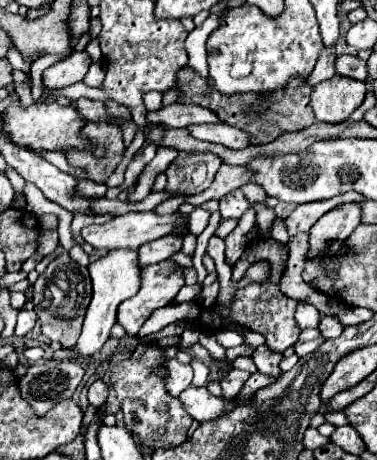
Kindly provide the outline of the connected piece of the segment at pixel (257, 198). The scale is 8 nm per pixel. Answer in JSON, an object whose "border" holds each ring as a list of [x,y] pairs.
{"border":[[[244,184],[244,186],[241,186],[241,190],[246,194],[246,198],[250,204],[258,204],[258,202],[264,202],[266,200],[266,196],[262,192],[262,187],[257,184]]]}

